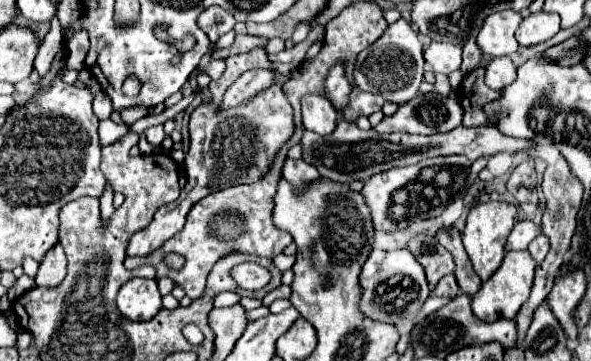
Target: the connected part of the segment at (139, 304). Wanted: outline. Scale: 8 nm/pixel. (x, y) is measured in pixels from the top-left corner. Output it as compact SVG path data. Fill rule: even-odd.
M131 279L117 295L117 309L131 321L149 321L161 311L161 295L155 279Z

